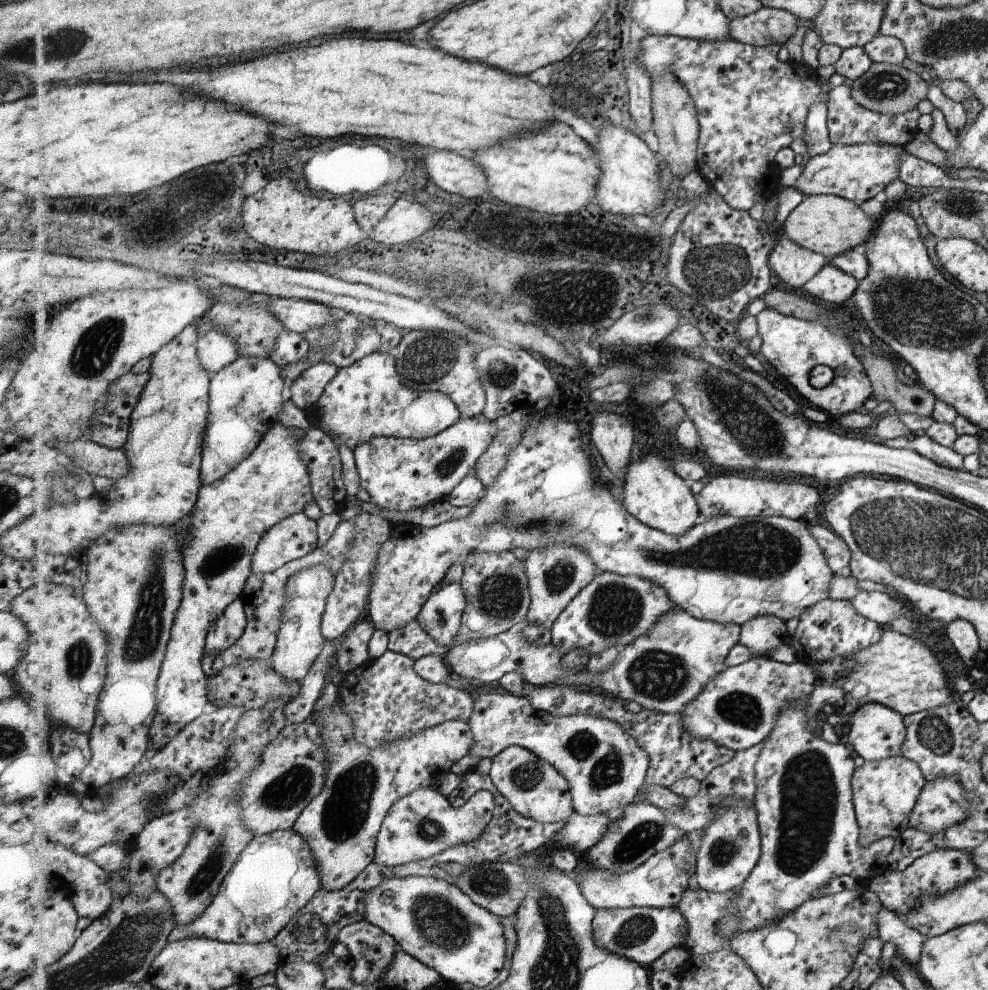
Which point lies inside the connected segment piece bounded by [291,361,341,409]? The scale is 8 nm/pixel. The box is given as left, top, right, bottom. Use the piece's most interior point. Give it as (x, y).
(309, 388)

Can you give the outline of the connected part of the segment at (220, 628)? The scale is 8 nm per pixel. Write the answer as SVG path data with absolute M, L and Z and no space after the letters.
M240 597L227 607L223 616L212 626L206 638L206 652L218 656L233 646L244 636L247 623L244 601Z

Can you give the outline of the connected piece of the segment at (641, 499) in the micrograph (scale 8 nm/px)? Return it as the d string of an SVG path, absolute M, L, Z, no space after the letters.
M647 456L639 462L629 464L626 469L624 505L643 524L662 530L667 534L679 537L687 534L695 524L702 520L699 512L698 499L691 492L686 479L681 478L662 456Z

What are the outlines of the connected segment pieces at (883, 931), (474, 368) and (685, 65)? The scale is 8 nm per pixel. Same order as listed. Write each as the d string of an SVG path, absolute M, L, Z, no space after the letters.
M883 906L879 910L878 937L882 943L893 944L894 956L899 956L905 964L916 968L924 937Z
M411 330L403 333L403 338L395 350L398 372L403 382L413 390L437 391L447 394L459 408L462 418L482 416L487 392L483 386L479 366L475 358L480 349L477 344L467 338L459 338L453 332L437 332L437 330Z
M649 35L641 42L641 54L637 56L641 66L652 80L659 80L669 72L675 72L681 84L687 86L696 104L700 122L700 139L697 148L697 170L731 207L747 211L753 204L766 205L780 188L776 180L779 166L776 157L779 150L791 146L797 138L803 139L810 110L815 104L828 104L829 92L823 90L821 81L799 76L799 72L777 58L781 44L753 46L738 40L704 41L686 39L675 35Z

